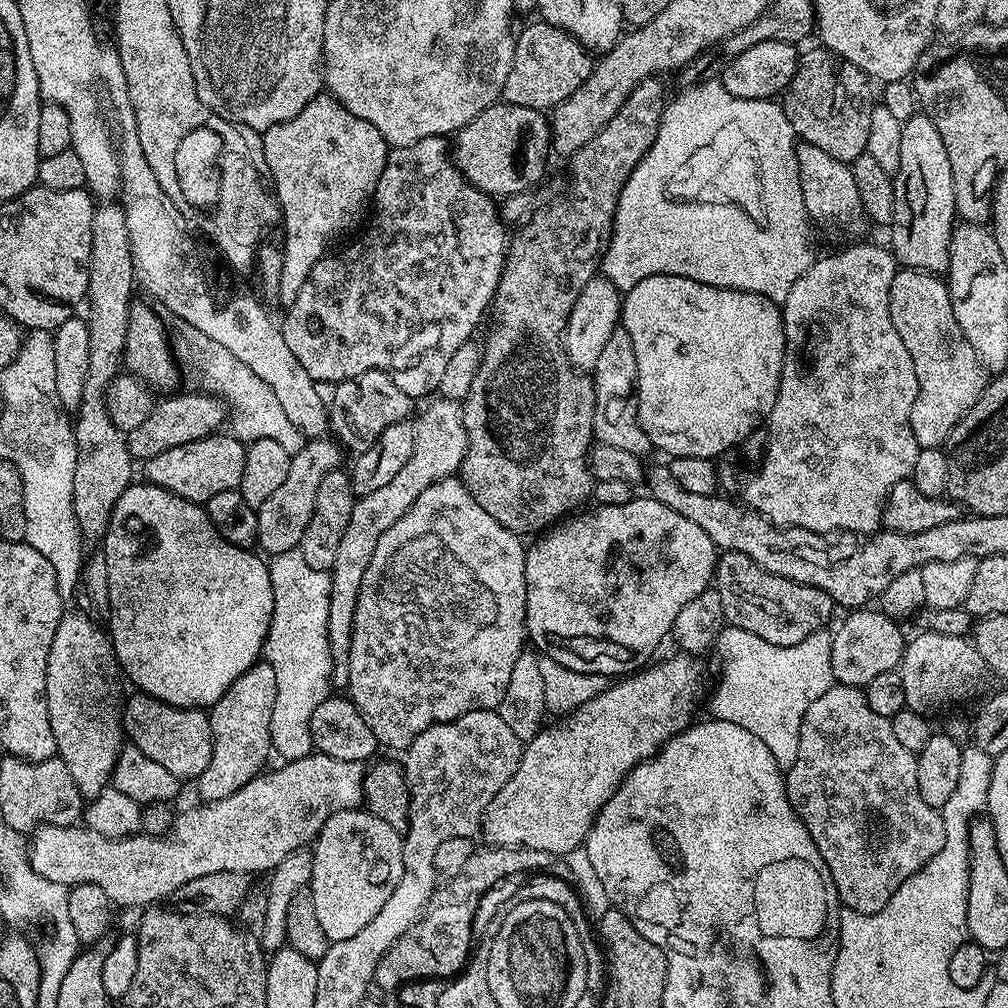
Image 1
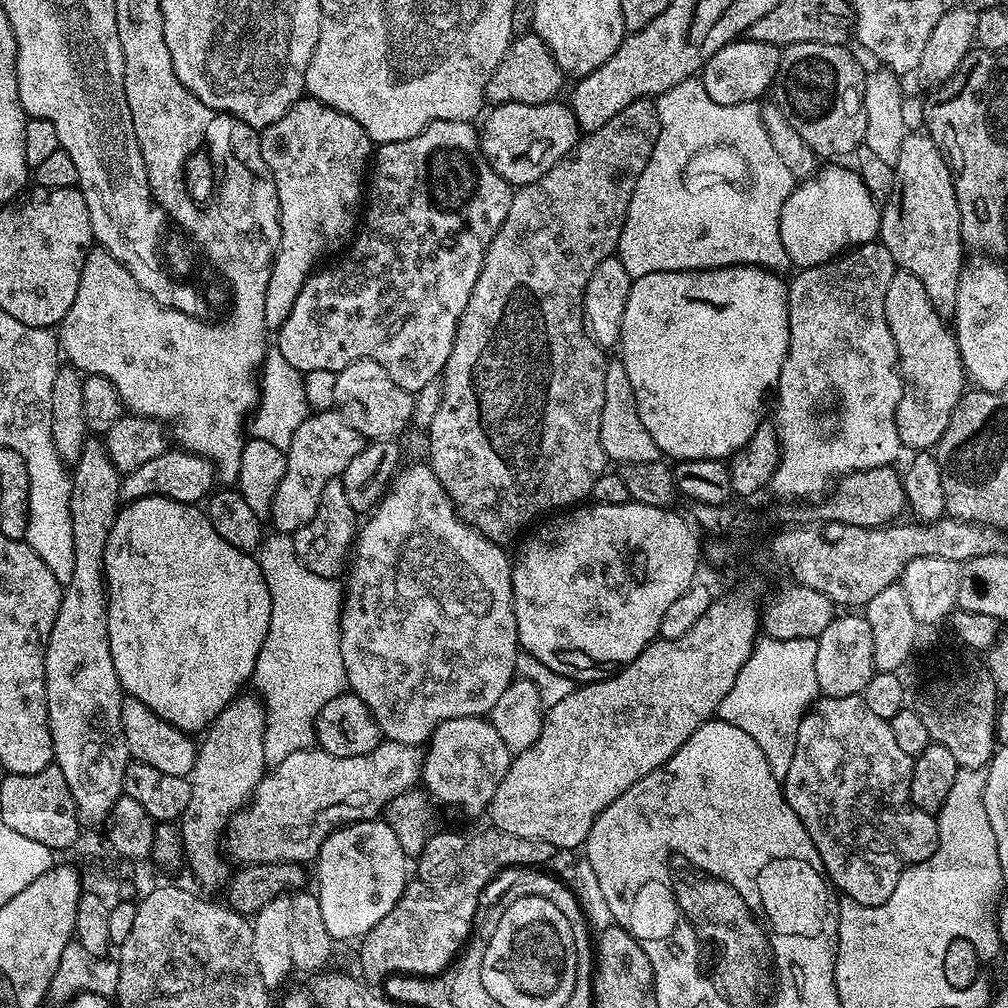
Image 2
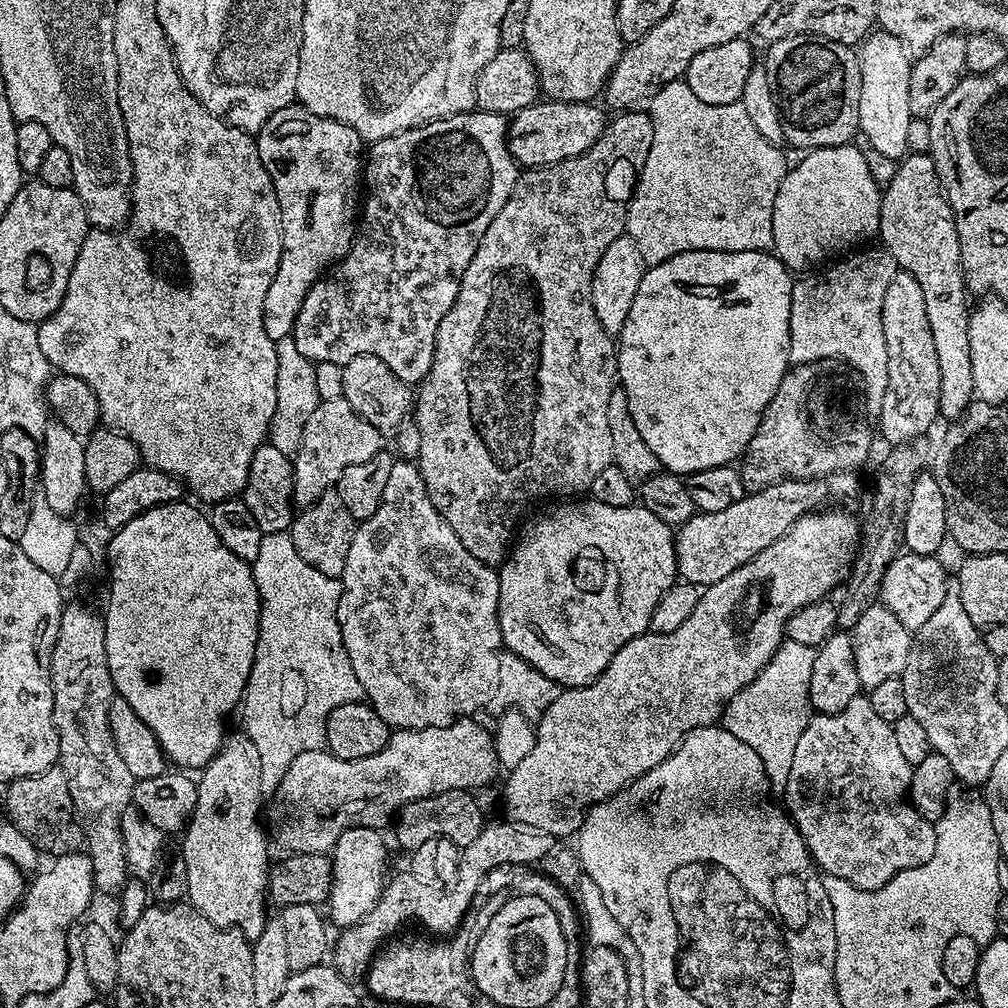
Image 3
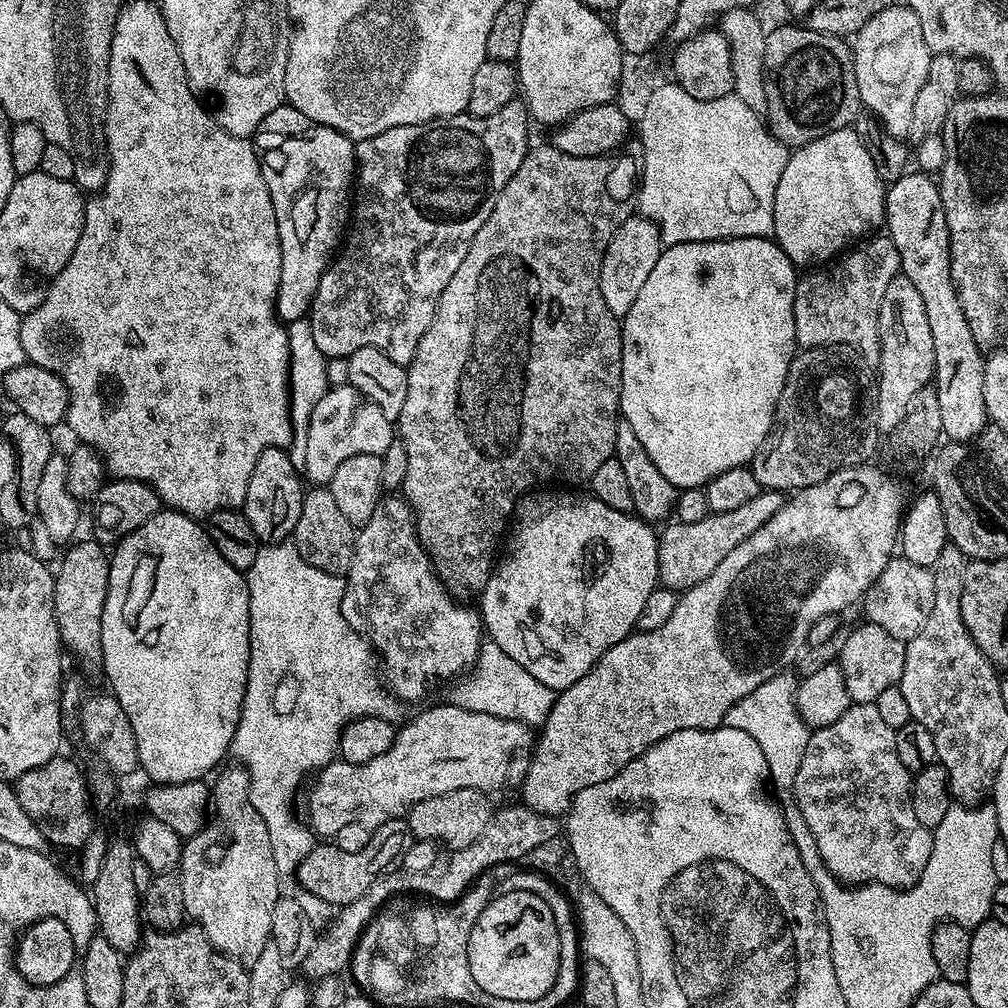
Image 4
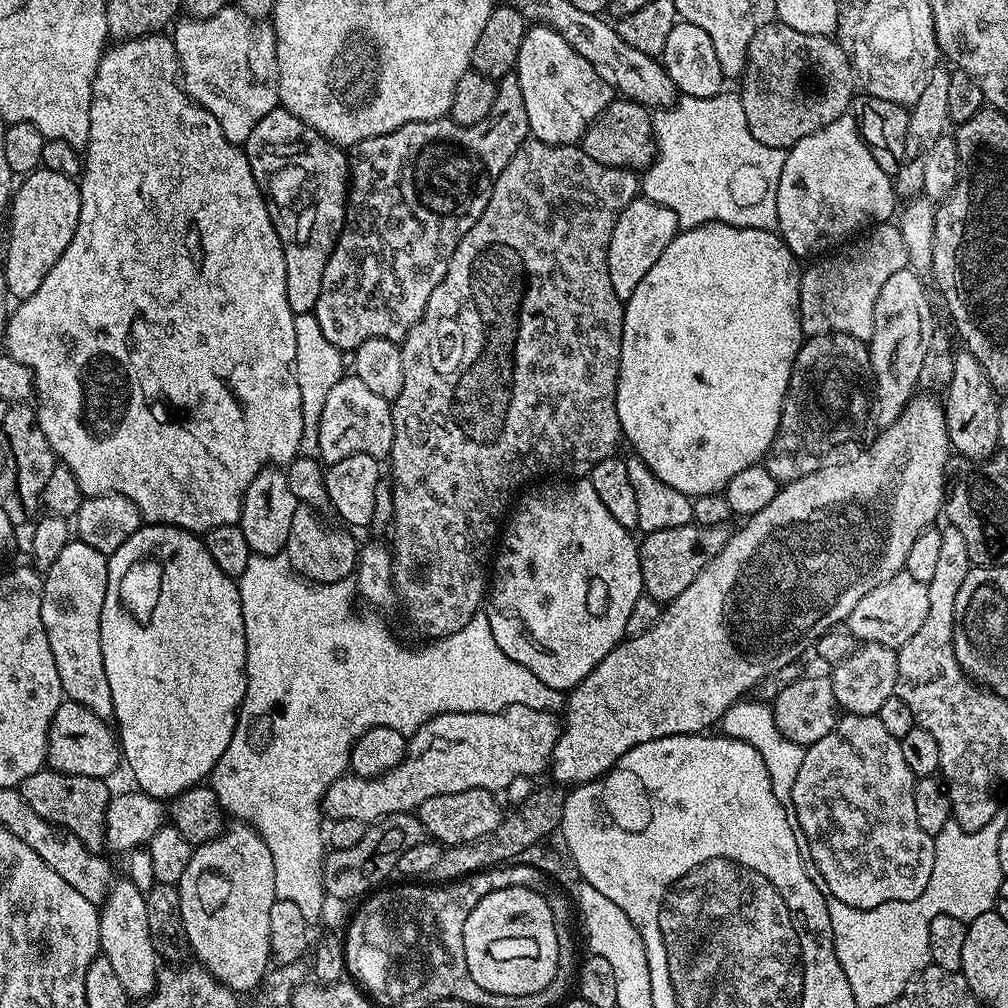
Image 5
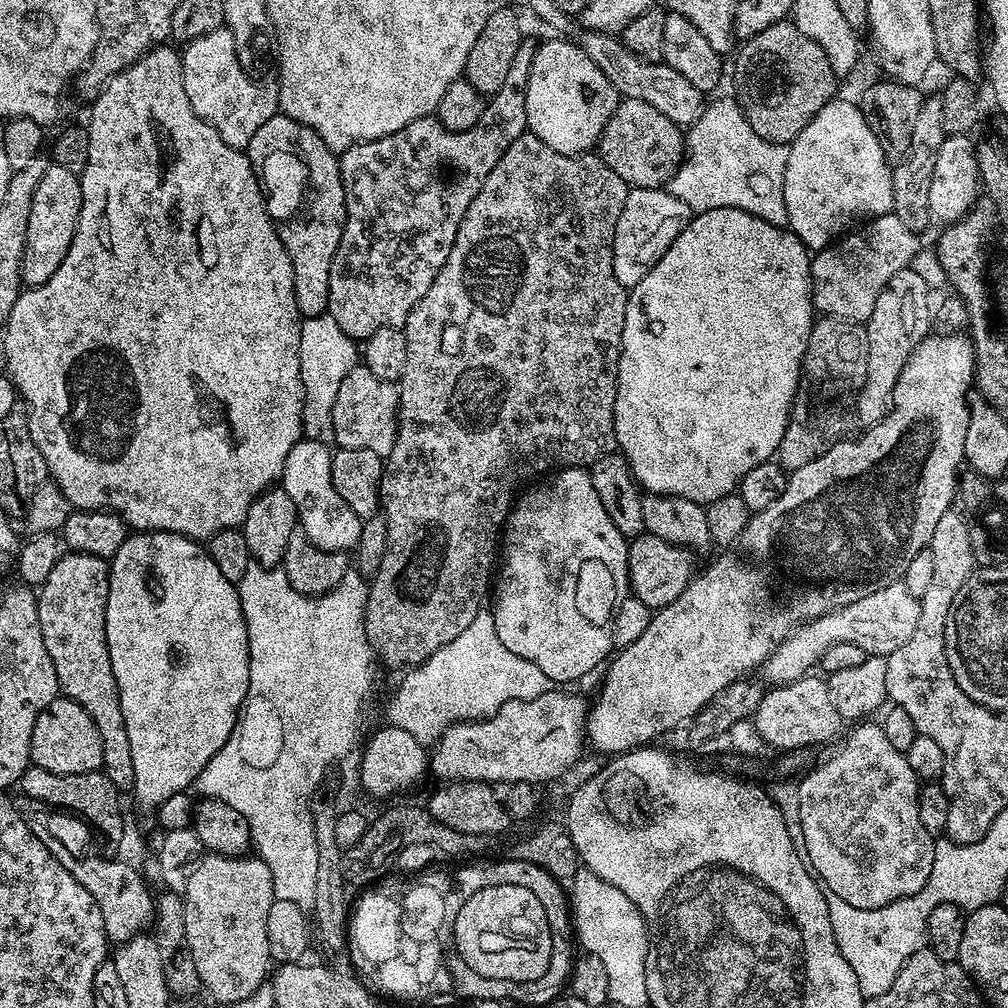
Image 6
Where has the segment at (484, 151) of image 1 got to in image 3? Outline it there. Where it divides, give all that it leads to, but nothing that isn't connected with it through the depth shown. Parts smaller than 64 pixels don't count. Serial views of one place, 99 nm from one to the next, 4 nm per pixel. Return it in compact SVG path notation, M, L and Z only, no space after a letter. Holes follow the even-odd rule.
M545 99L515 113L508 125L508 149L517 165L525 169L545 168L547 164L569 160L590 150L590 146L598 142L606 127L605 109L596 106L592 102L575 104L565 100Z

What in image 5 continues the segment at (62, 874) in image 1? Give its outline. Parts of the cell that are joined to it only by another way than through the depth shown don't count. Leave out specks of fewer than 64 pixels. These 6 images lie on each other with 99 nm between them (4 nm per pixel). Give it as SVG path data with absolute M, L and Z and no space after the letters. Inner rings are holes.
M510 706L500 712L447 712L430 718L418 731L413 732L404 750L404 760L380 776L339 776L326 790L322 812L329 821L358 818L365 826L395 812L419 809L426 798L438 794L458 794L462 790L485 788L493 794L499 788L508 788L519 776L536 776L549 767L552 751L560 737L562 727L552 712L534 710L530 706Z

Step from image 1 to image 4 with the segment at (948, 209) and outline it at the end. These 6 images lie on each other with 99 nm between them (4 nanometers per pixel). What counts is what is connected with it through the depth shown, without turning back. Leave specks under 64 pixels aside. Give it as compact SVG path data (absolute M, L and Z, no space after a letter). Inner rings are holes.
M908 170L902 178L887 185L884 198L884 218L886 234L894 242L900 255L900 272L918 289L918 295L926 306L926 319L930 321L930 338L934 338L934 387L937 392L939 413L942 414L942 432L949 441L972 440L989 423L986 401L982 399L982 370L985 353L974 342L966 314L962 314L962 304L954 290L954 280L950 278L950 238L946 226L946 214L942 210L940 185L931 175L919 170Z

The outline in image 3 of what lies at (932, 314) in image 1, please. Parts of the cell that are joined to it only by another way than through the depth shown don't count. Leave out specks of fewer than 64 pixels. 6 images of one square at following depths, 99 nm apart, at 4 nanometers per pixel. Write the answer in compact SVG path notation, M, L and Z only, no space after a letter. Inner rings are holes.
M898 270L894 278L890 278L890 286L886 289L886 298L882 302L882 330L886 334L890 378L878 413L878 432L879 435L881 432L892 446L916 442L940 416L940 378L938 353L934 350L934 334L930 334L930 321L926 319L926 302L922 302L922 290L909 272Z

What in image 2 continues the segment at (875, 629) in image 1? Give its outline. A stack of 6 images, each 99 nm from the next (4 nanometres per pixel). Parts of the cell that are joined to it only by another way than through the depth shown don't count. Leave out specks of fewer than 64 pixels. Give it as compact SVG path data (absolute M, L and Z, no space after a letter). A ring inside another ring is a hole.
M840 614L836 619L822 630L822 634L815 639L818 646L818 654L814 658L814 674L818 674L818 686L820 696L830 698L846 698L847 696L859 696L863 693L866 682L870 682L872 673L876 671L874 662L874 634L870 632L870 622L863 614Z

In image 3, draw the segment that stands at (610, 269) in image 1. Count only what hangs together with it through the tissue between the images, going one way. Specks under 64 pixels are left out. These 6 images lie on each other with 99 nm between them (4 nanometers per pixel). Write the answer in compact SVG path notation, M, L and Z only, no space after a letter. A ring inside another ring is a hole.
M683 79L670 82L666 86L659 88L657 92L650 97L650 115L652 125L654 126L654 138L652 145L648 151L648 157L644 159L644 165L640 167L640 179L636 182L636 191L632 201L628 203L628 222L626 225L627 235L631 236L632 241L638 246L640 256L644 260L645 265L651 266L660 264L666 258L670 258L674 254L682 254L690 250L722 250L723 252L737 252L738 250L758 250L759 252L767 252L772 248L774 242L774 230L772 229L772 215L774 214L774 198L778 194L778 186L782 182L786 171L786 163L784 164L784 156L780 153L781 149L777 145L766 142L766 138L762 138L762 134L758 134L758 129L754 127L754 122L750 122L750 114L746 114L743 104L737 102L727 104L726 106L710 106L710 102L702 102L702 98L694 98L694 90L690 90L690 86L684 83ZM674 136L674 140L678 142L680 138L688 138L690 146L690 162L682 168L686 168L686 176L680 176L680 166L678 162L674 162L668 170L668 166L656 166L656 154L662 156L666 152L670 152L668 140ZM666 170L666 172L664 172ZM676 178L680 178L682 182L676 184Z

